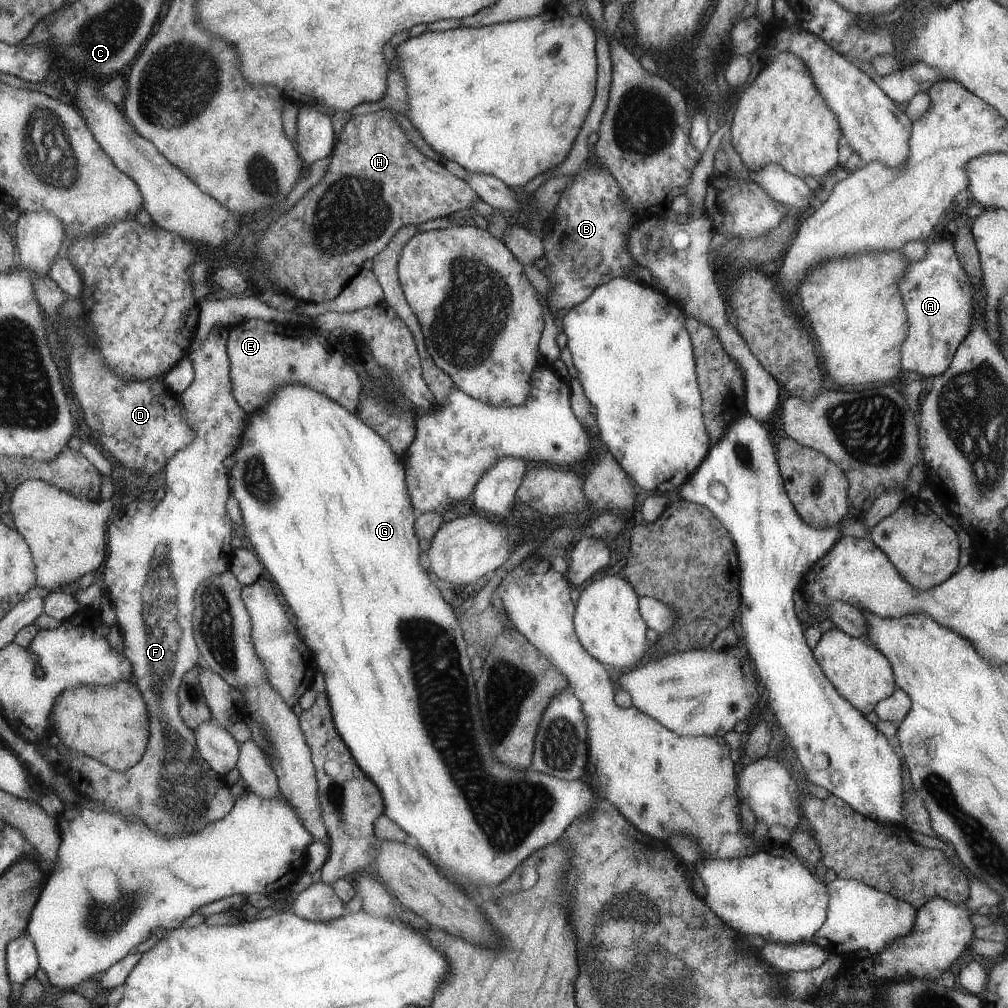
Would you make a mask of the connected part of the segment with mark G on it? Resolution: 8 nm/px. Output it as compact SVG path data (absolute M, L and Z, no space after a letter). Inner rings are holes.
M287 384L276 392L271 404L265 404L265 408L248 413L243 438L232 455L235 462L229 471L229 484L233 498L237 500L241 510L244 539L249 542L251 550L257 553L257 558L264 564L269 576L273 577L273 582L277 584L281 596L285 596L289 608L293 609L294 619L297 620L297 632L313 652L317 672L323 676L324 693L327 695L333 726L355 759L355 764L379 788L383 799L382 814L400 825L400 829L407 836L419 842L419 846L440 873L447 880L453 881L453 884L465 894L469 894L471 885L485 893L495 885L501 884L503 880L507 880L516 867L533 852L557 841L571 826L573 820L588 816L589 812L592 812L592 804L596 804L589 784L580 779L557 779L535 772L535 769L505 768L491 758L489 746L481 732L475 686L471 678L465 640L461 636L462 630L459 630L459 624L455 622L451 608L441 600L441 594L429 582L425 570L417 562L419 546L411 528L415 522L415 514L405 492L403 466L397 462L400 458L396 456L388 441L385 441L380 433L369 428L369 425L356 414L337 404L337 401L307 386Z

